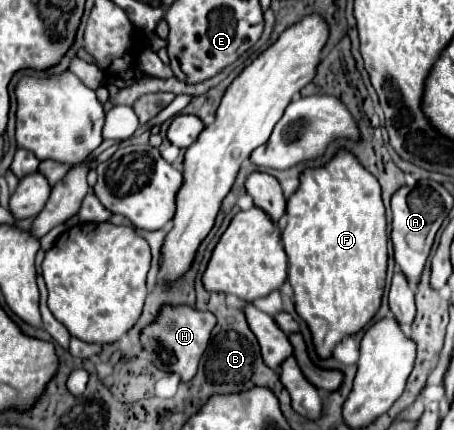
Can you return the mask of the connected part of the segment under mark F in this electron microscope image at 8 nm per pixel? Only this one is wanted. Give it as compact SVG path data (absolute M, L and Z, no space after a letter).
M338 149L334 153L334 157L322 165L322 167L310 167L310 169L304 169L300 173L300 185L298 189L288 197L286 201L286 217L288 217L288 223L286 223L286 229L282 231L282 243L284 243L284 249L286 249L286 255L288 255L288 281L294 289L294 299L296 299L296 311L298 315L308 323L310 331L312 331L312 337L314 337L314 345L316 345L316 351L320 357L330 357L336 343L346 337L346 335L354 335L358 333L372 317L374 313L378 311L380 307L380 299L382 299L382 293L384 293L384 283L386 283L386 261L388 261L388 233L386 233L386 211L384 211L384 205L382 205L382 197L380 197L380 183L376 181L376 177L366 171L362 167L362 163L358 161L358 157L354 157L352 151L348 149Z

